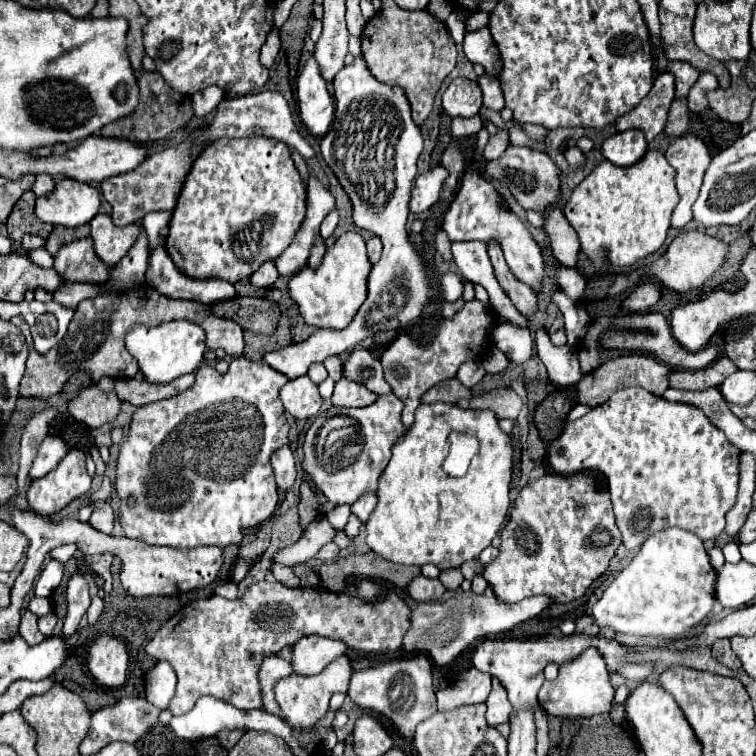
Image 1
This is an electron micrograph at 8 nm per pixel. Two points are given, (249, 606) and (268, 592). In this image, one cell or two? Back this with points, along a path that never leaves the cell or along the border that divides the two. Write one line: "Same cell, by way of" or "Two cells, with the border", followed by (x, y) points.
Same cell, by way of (260, 599)

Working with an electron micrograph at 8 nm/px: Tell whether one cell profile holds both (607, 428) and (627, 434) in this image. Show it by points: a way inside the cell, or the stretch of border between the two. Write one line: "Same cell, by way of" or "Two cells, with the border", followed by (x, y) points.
Same cell, by way of (610, 433)

